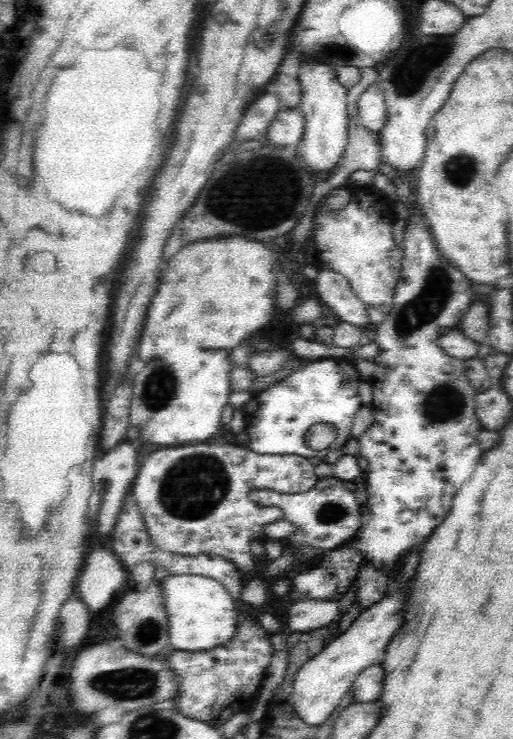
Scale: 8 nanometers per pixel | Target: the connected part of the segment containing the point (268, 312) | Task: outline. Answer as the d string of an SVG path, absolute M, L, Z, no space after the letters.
M234 234L182 246L162 272L134 356L140 362L162 360L176 374L200 370L214 350L226 350L230 358L232 348L266 328L276 316L276 276L272 268L278 258L280 250L270 242Z

